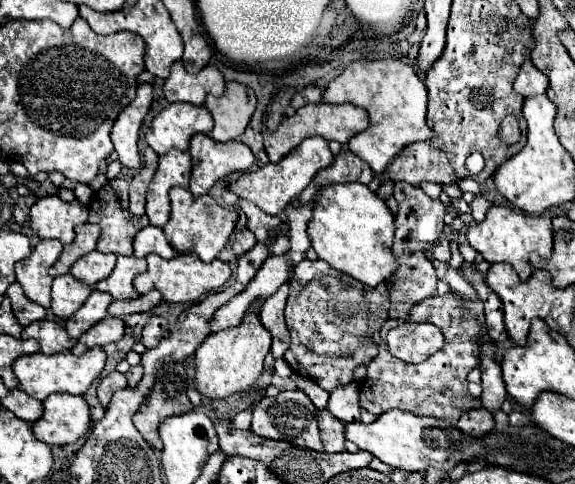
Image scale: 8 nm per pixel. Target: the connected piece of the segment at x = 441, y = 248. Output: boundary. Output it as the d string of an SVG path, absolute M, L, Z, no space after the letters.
M441 237L439 243L429 251L429 255L431 255L431 259L435 259L435 261L447 263L447 261L451 259L451 251L449 251L449 241L447 241L447 237Z

